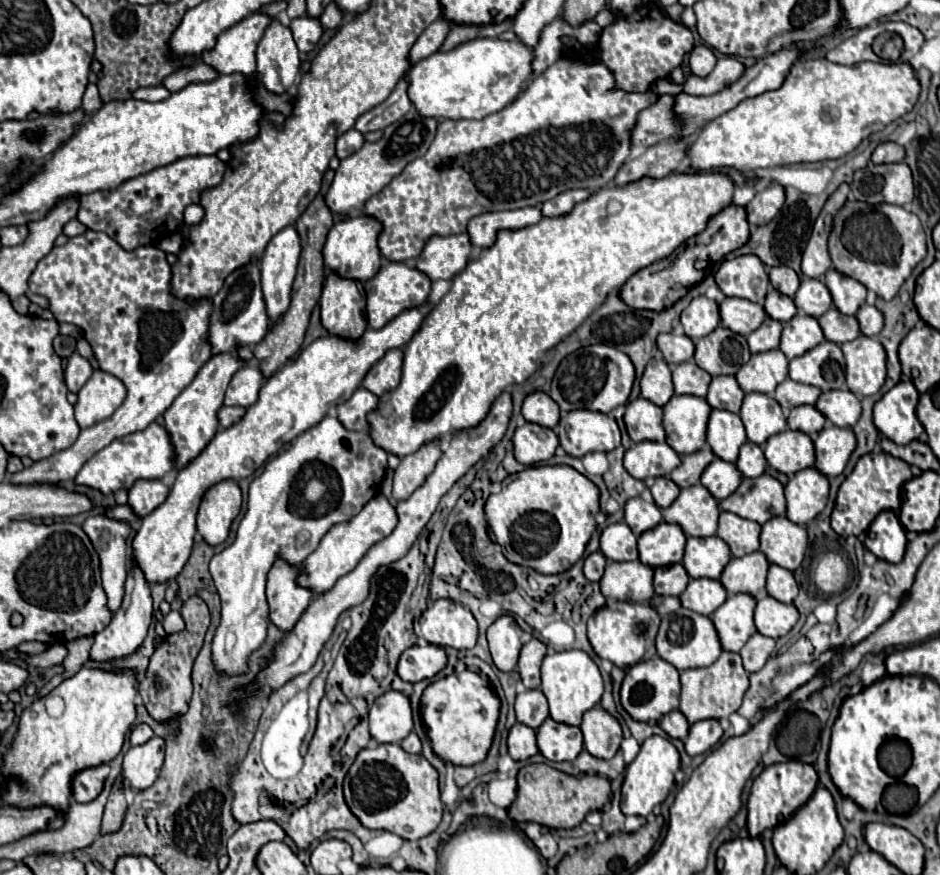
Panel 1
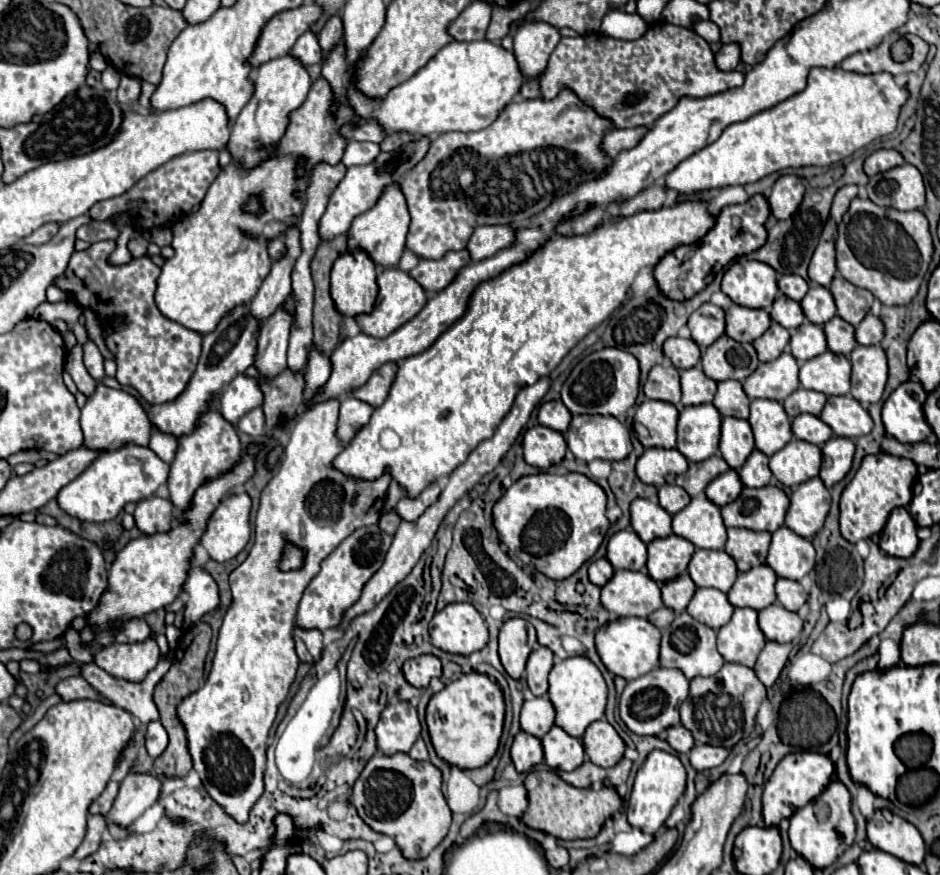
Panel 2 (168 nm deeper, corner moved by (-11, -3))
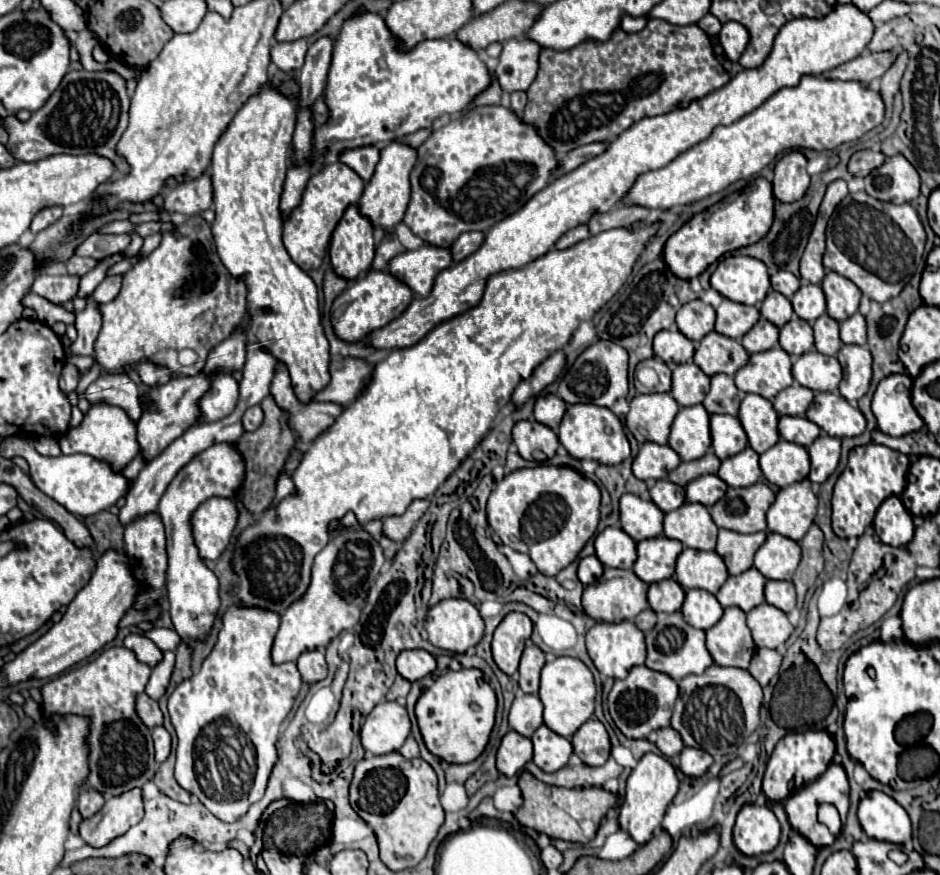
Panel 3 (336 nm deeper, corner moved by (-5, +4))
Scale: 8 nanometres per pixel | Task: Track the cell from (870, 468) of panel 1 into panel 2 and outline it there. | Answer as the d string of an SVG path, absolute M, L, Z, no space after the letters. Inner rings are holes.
M886 452L866 456L856 472L854 480L844 488L840 500L840 530L848 542L858 542L862 538L870 538L878 534L890 512L898 506L908 506L912 500L912 486L918 476L916 464L908 458L898 458Z

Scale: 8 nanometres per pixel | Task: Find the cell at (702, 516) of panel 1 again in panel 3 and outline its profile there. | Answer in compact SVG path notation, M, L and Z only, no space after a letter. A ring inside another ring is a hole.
M684 503L664 517L664 535L690 549L714 551L716 533L716 523L712 521L708 509L700 503Z

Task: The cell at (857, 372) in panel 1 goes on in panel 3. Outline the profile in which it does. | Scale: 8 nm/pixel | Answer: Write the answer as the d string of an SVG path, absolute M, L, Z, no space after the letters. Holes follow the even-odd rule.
M844 345L836 359L844 371L844 383L840 383L840 395L848 401L858 401L870 387L872 379L872 355L866 347Z

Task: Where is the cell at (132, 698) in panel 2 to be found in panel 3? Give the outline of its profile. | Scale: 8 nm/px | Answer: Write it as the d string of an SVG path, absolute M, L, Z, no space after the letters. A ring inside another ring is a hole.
M146 693L138 695L136 711L138 711L138 717L144 721L144 725L150 727L150 729L160 727L164 723L164 717L162 717L162 711L160 711L158 703L154 699L150 699Z

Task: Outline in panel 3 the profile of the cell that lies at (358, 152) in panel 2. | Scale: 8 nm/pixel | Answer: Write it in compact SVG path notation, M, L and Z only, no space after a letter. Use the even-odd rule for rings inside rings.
M358 147L354 151L344 151L340 157L340 161L346 163L352 171L356 171L364 183L372 179L378 159L380 159L378 147Z

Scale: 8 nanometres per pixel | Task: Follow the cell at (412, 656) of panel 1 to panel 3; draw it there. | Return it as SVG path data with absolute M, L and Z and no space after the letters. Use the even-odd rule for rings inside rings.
M424 649L402 651L396 659L398 673L408 681L418 681L436 669L436 659Z

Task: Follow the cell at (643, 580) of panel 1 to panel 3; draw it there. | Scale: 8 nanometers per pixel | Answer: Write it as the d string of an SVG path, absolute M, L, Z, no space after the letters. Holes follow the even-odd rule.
M604 569L604 575L588 585L582 593L582 607L586 615L590 615L594 621L606 621L606 623L620 623L620 621L632 621L640 611L648 607L648 585L636 577L634 571L628 569Z

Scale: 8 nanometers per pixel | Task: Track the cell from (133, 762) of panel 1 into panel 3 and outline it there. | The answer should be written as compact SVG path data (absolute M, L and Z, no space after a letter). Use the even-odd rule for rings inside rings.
M132 789L120 797L108 799L100 813L92 819L82 821L78 827L80 837L90 847L104 847L118 835L124 835L144 815L140 789Z

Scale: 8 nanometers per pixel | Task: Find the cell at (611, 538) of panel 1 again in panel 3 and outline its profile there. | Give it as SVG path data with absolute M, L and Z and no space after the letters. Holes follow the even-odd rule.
M606 527L596 537L596 557L604 567L632 569L636 561L636 543L622 529Z

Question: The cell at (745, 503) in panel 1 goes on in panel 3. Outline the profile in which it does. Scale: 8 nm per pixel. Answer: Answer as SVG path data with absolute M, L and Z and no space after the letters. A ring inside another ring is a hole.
M758 481L750 487L728 489L724 499L710 507L710 515L720 529L736 533L766 531L766 511L774 499L770 487Z

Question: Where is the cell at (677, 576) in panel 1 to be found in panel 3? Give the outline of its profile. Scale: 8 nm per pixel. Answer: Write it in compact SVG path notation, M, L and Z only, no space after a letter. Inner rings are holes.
M674 579L652 583L648 589L648 605L654 613L680 611L682 601L684 601L684 589Z

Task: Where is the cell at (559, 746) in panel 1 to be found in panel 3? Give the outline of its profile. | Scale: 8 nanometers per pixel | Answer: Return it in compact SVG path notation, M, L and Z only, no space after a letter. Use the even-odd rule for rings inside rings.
M546 725L538 727L538 731L532 735L532 745L534 745L532 761L546 773L554 773L562 769L572 755L570 741L566 737L556 735Z

